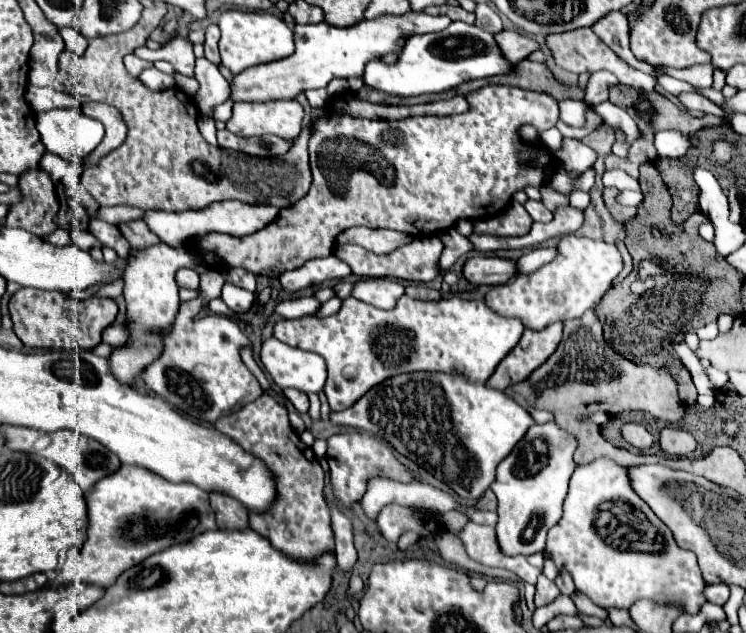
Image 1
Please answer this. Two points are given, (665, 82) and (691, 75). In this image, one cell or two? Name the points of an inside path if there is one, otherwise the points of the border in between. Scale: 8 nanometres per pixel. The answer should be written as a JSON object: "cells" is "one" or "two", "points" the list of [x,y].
{"cells":"two","points":[[662,75],[668,75],[669,77],[674,77],[675,79],[687,81],[688,83],[691,83],[694,87],[698,89]]}

